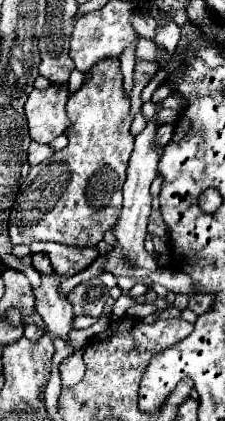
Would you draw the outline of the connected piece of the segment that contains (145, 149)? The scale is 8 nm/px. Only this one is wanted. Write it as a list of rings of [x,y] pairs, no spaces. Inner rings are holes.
[[[150,120],[146,124],[146,128],[136,136],[136,146],[134,146],[134,152],[130,156],[130,162],[128,162],[128,178],[124,182],[124,206],[122,206],[122,212],[120,212],[120,218],[118,222],[112,226],[112,234],[116,236],[116,244],[110,248],[110,252],[106,252],[104,256],[98,256],[88,268],[84,268],[82,272],[74,274],[74,276],[62,276],[62,274],[56,274],[58,278],[58,288],[60,288],[60,294],[62,296],[68,296],[70,290],[74,290],[78,284],[86,282],[86,280],[92,280],[92,278],[98,278],[100,274],[104,272],[110,272],[114,276],[134,276],[134,278],[140,278],[140,276],[150,276],[154,278],[156,272],[156,258],[152,254],[146,252],[144,248],[144,238],[148,234],[146,226],[148,226],[148,216],[152,212],[152,196],[150,196],[150,184],[152,180],[158,176],[156,172],[156,166],[158,166],[158,158],[160,158],[160,150],[156,150],[152,146],[154,142],[154,134],[156,134],[156,124],[154,120]]]

